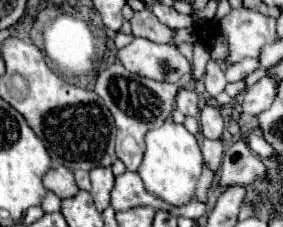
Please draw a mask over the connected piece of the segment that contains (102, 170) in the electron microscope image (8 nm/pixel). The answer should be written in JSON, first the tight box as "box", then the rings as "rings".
{"box":[90,167,114,211],"rings":[[[96,167],[90,171],[92,179],[92,197],[98,211],[104,211],[110,205],[110,191],[114,187],[114,175],[110,167]]]}

